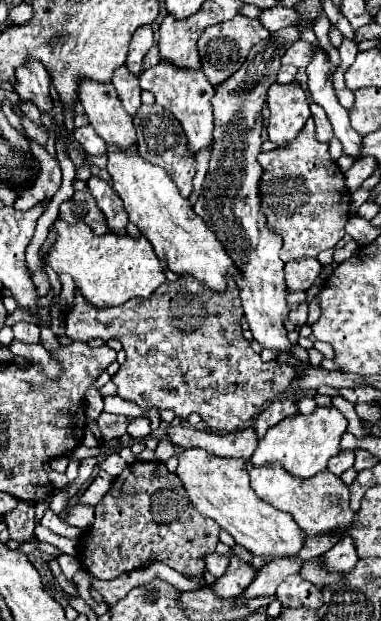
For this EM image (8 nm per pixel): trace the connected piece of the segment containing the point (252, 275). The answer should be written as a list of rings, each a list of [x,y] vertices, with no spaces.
[[[290,26],[290,30],[274,32],[268,40],[252,46],[246,62],[238,72],[234,72],[226,82],[214,86],[214,146],[210,168],[206,172],[206,180],[202,184],[194,212],[206,222],[234,264],[244,272],[236,284],[240,288],[244,316],[250,324],[254,340],[258,340],[264,348],[278,350],[276,362],[282,366],[292,366],[296,378],[302,378],[310,364],[292,354],[296,344],[290,342],[288,330],[284,326],[290,308],[286,300],[288,286],[284,280],[284,262],[280,260],[282,238],[266,230],[266,218],[258,206],[258,178],[262,176],[262,166],[256,160],[262,144],[262,102],[266,100],[268,86],[276,82],[282,50],[286,50],[286,46],[298,38],[300,36],[294,26]]]

